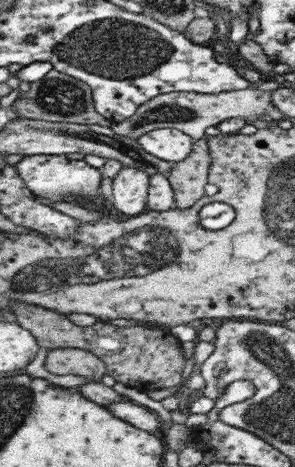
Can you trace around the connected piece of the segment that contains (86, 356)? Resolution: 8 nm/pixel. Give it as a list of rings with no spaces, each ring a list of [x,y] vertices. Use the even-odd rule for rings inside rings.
[[[80,349],[47,350],[43,367],[51,374],[73,374],[87,377],[93,382],[100,382],[106,374],[106,367],[94,354]]]

